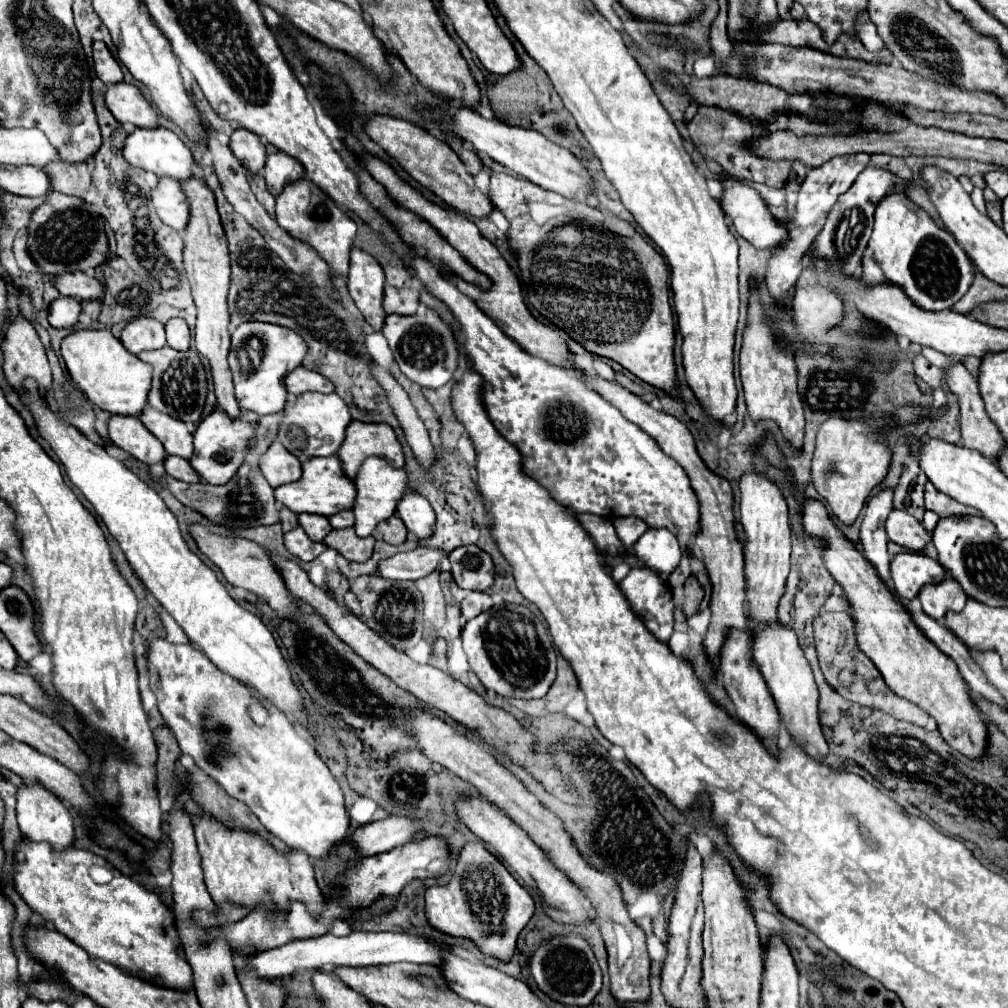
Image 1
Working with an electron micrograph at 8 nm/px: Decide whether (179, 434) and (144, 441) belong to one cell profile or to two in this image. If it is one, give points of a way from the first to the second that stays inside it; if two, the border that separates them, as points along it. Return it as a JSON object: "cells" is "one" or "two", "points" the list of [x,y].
{"cells":"two","points":[[139,417],[144,426],[160,440],[169,455]]}

